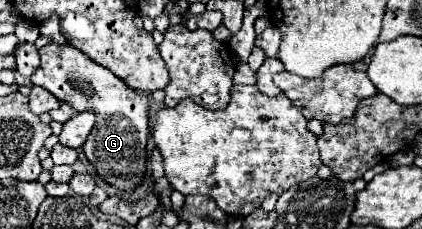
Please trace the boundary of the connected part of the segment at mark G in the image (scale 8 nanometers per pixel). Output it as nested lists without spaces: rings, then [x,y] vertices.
[[[47,44],[39,50],[41,66],[31,74],[31,84],[53,92],[61,102],[65,102],[77,112],[95,112],[97,122],[83,144],[87,160],[95,166],[97,174],[121,190],[131,190],[145,178],[145,146],[149,136],[149,114],[147,96],[129,90],[111,70],[99,66],[77,48],[69,44]]]

